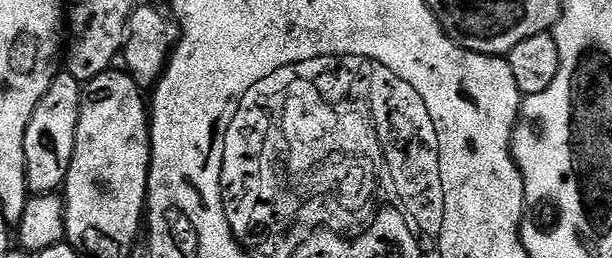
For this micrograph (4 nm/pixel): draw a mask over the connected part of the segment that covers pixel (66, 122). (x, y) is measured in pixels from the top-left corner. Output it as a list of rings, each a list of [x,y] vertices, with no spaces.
[[[55,73],[48,92],[44,92],[40,104],[36,104],[36,112],[32,112],[32,120],[28,120],[24,136],[26,185],[34,194],[55,193],[66,181],[76,144],[83,89],[83,83],[77,82],[71,74]]]

